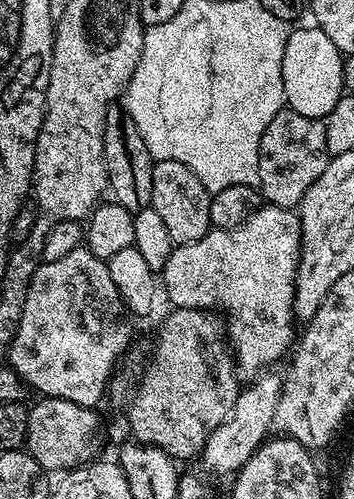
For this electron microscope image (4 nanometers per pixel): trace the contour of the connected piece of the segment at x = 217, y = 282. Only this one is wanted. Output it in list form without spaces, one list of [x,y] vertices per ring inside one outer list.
[[[267,204],[258,208],[251,217],[236,228],[212,228],[197,242],[174,245],[161,273],[161,288],[167,291],[170,302],[177,308],[201,308],[224,312],[231,319],[229,348],[235,352],[234,363],[247,378],[254,378],[270,369],[283,351],[292,347],[297,336],[295,324],[295,279],[299,269],[299,253],[303,251],[301,226],[298,215],[290,208]]]

